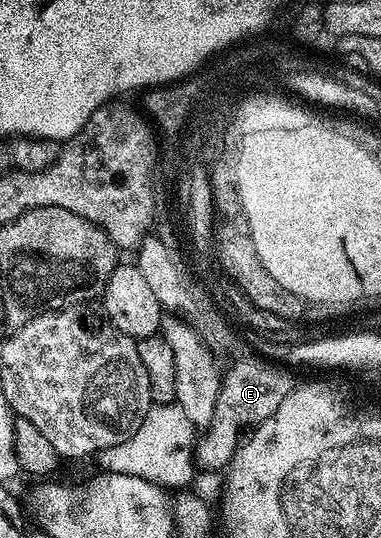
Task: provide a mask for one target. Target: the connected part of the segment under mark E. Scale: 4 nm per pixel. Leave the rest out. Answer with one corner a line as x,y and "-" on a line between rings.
247,358
236,361
227,372
225,369
220,394
216,398
216,410
212,410
212,418
209,424
205,425
203,432
206,433
203,436
201,433
193,445
193,463
206,472
221,473
229,468
230,459
234,457
234,451
243,435
242,427
245,424
257,426
272,414
276,414
280,402
284,402
284,398
288,398
288,394
294,391
295,387
296,380
291,373
251,363

